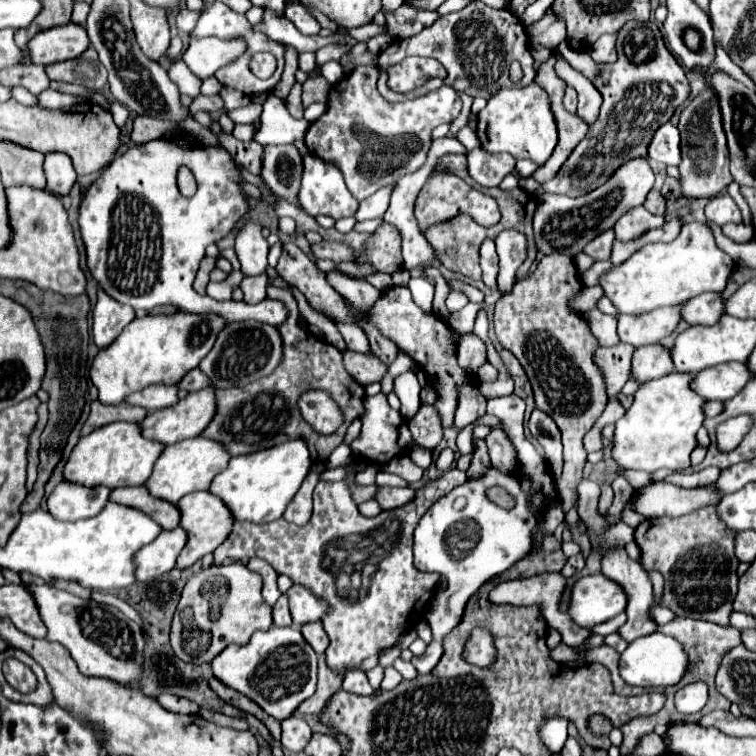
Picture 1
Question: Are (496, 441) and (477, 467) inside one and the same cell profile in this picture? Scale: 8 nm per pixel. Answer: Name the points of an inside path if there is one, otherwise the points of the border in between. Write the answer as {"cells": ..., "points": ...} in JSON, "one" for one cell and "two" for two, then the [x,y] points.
{"cells":"two","points":[[484,440],[485,445],[488,449],[489,459],[492,466]]}

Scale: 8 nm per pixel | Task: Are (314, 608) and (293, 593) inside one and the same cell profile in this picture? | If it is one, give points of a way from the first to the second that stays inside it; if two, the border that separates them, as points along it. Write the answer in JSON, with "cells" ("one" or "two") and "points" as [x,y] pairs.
{"cells":"one","points":[[311,605]]}

